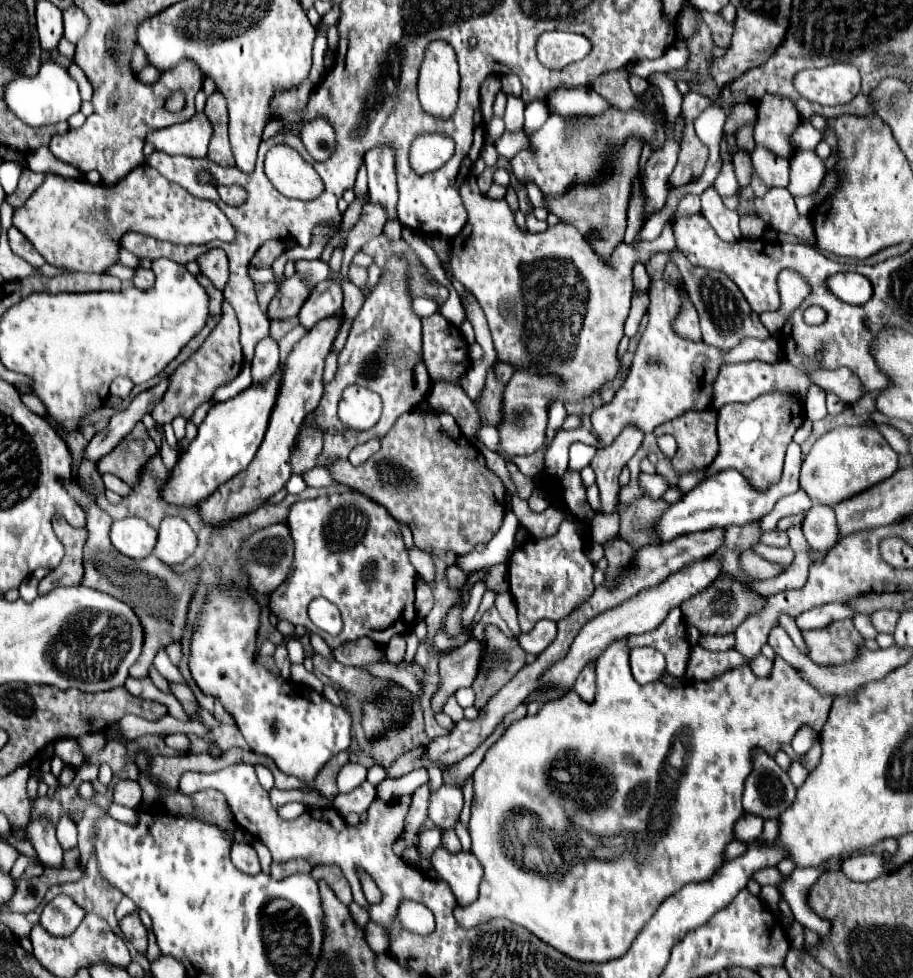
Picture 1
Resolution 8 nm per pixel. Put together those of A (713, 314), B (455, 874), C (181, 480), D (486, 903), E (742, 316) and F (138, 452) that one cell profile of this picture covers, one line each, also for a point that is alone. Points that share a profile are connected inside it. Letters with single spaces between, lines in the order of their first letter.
A E
B
C
D
F

